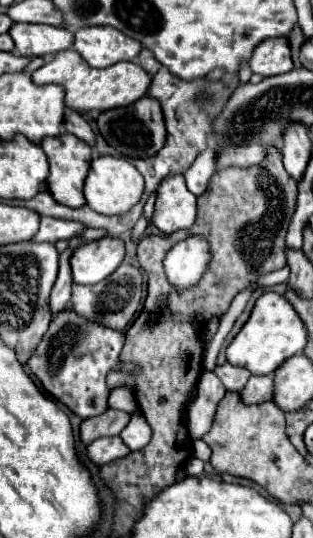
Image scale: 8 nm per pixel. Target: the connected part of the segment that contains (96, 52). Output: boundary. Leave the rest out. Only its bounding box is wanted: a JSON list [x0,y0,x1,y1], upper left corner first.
[75,27,143,67]

